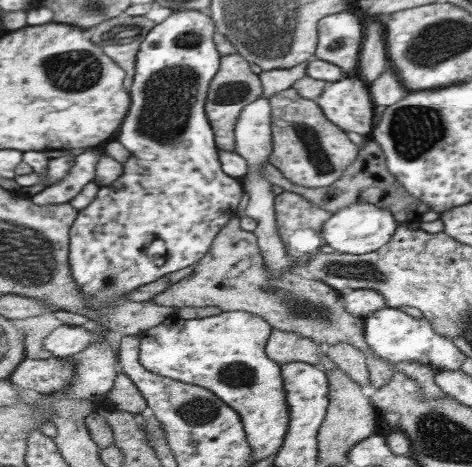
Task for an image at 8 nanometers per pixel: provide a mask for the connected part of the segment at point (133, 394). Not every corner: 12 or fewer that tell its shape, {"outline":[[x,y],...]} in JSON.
{"outline":[[123,371],[110,401],[120,410],[149,412],[148,401]]}

